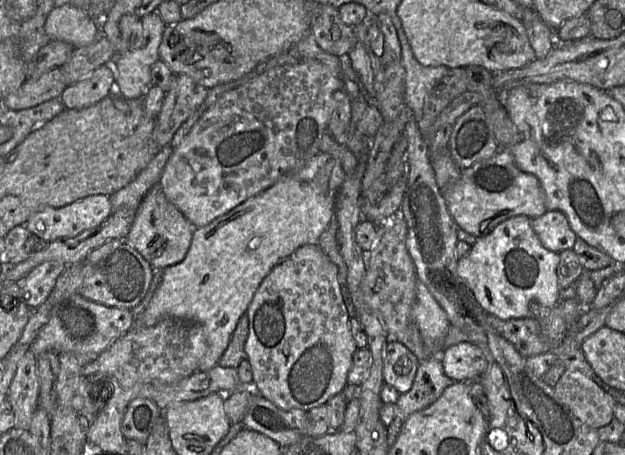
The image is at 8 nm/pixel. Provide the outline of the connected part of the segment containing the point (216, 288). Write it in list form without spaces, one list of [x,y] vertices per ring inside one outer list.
[[[318,153],[300,169],[283,175],[266,190],[248,198],[206,226],[197,228],[185,258],[162,270],[162,280],[149,305],[135,316],[135,326],[153,326],[165,318],[197,323],[203,329],[207,345],[197,372],[205,372],[218,365],[240,317],[246,313],[264,277],[297,248],[318,243],[334,216],[336,197],[345,177],[339,159],[329,153]]]

